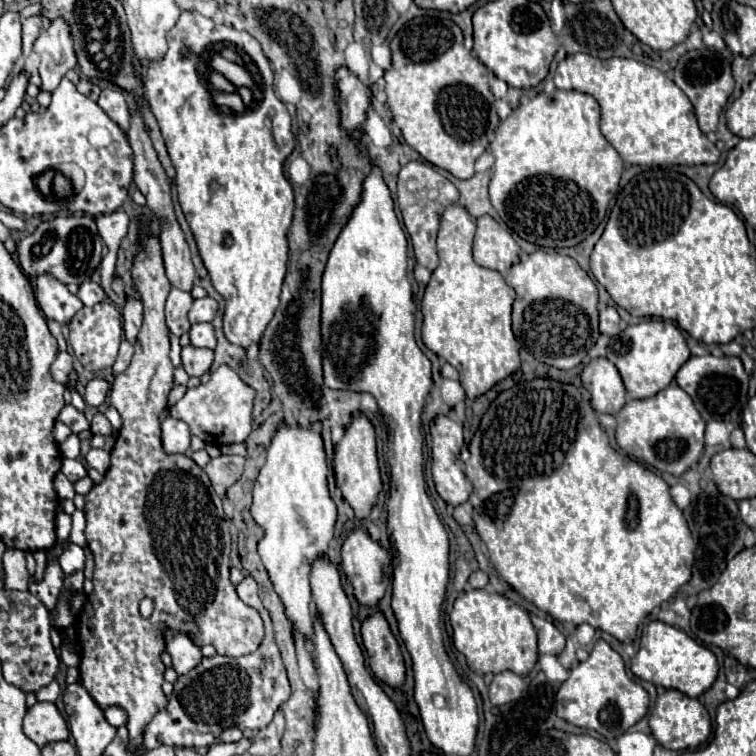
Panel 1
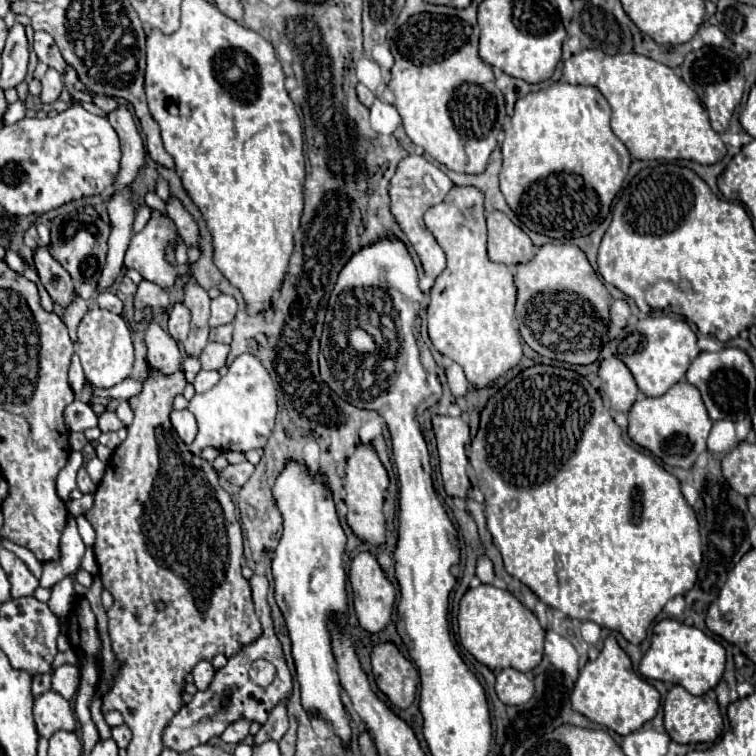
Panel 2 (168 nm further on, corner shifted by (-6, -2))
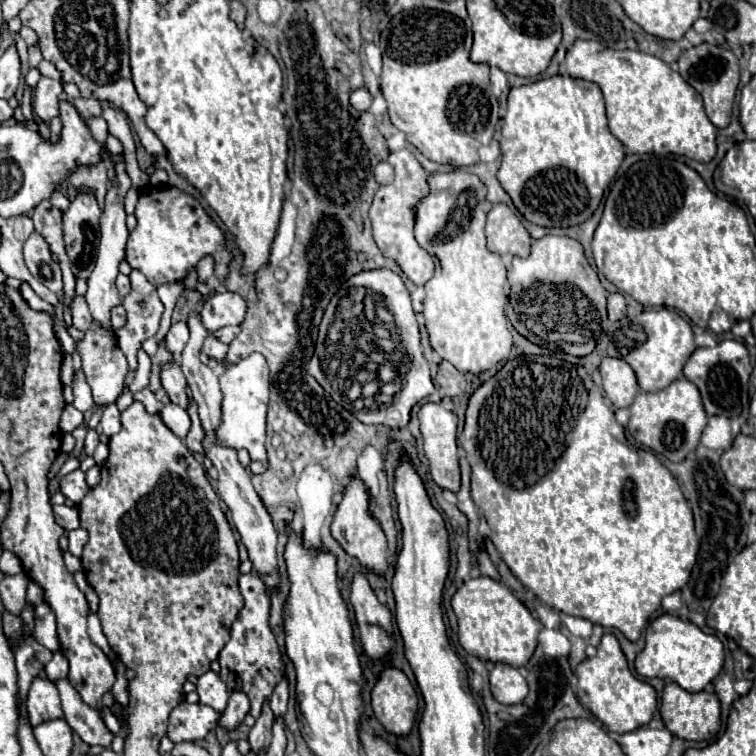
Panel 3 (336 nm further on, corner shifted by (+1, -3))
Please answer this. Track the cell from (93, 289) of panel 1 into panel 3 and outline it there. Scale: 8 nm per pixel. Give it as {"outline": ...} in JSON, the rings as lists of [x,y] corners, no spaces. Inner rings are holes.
{"outline":[[[122,305],[112,307],[112,311],[110,311],[110,323],[112,323],[114,329],[116,329],[116,327],[122,327],[122,325],[126,323],[126,311],[124,311]]]}

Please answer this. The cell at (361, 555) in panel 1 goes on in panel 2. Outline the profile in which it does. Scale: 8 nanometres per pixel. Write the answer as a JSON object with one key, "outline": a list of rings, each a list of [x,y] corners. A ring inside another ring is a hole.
{"outline":[[[369,552],[357,554],[351,564],[349,580],[351,580],[351,588],[353,588],[353,606],[355,606],[361,628],[365,628],[371,634],[385,630],[385,626],[391,622],[391,610],[395,604],[395,588],[383,574],[379,562]]]}

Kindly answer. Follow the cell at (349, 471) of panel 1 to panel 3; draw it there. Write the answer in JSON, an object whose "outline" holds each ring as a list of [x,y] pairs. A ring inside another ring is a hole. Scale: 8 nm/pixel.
{"outline":[[[352,477],[344,489],[344,497],[334,513],[332,521],[332,537],[346,549],[348,555],[356,557],[360,565],[370,567],[376,573],[384,573],[388,567],[386,561],[386,535],[380,527],[380,521],[370,513],[370,497],[368,497],[368,487],[362,479]]]}

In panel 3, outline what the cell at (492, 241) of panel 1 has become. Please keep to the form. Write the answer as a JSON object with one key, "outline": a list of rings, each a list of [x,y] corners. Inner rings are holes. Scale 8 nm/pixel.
{"outline":[[[502,203],[494,205],[488,211],[486,239],[488,239],[488,249],[492,253],[528,257],[530,235],[524,229],[520,217]]]}

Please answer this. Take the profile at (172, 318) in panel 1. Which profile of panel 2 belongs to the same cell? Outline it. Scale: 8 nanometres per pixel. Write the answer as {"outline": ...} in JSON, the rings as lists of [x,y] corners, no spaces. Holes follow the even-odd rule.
{"outline":[[[175,304],[171,308],[171,312],[169,312],[169,334],[177,342],[185,342],[187,340],[189,320],[191,320],[191,312],[187,310],[185,304]]]}

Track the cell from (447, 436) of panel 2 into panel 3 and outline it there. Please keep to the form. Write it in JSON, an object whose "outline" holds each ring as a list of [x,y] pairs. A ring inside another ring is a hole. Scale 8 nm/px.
{"outline":[[[424,403],[418,411],[420,419],[420,431],[424,437],[424,453],[430,461],[430,475],[434,483],[448,491],[460,489],[460,469],[458,469],[458,445],[456,445],[456,425],[458,417],[452,411],[446,411],[444,407],[436,403]]]}

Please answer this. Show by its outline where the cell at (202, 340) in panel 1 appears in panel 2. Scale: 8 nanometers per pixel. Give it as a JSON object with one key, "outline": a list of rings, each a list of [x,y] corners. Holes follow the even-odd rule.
{"outline":[[[225,324],[225,326],[217,326],[217,328],[211,328],[209,340],[215,340],[215,342],[223,342],[223,344],[231,344],[231,336],[233,336],[233,326],[231,326],[231,324]]]}

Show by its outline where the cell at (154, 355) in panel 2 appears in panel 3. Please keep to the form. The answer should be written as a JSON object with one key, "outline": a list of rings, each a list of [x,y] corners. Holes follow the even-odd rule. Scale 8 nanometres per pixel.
{"outline":[[[162,363],[160,365],[160,379],[162,379],[162,387],[168,393],[170,401],[186,409],[186,405],[188,405],[188,397],[184,393],[186,379],[184,379],[180,367],[174,363]]]}

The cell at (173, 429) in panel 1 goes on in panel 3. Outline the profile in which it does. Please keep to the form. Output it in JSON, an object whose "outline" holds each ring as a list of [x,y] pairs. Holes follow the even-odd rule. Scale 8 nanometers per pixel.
{"outline":[[[168,403],[168,405],[162,407],[160,417],[162,417],[162,421],[166,423],[166,427],[168,427],[174,435],[178,435],[182,441],[186,439],[186,435],[188,435],[188,431],[190,431],[190,417],[188,417],[186,409],[182,409],[180,405]]]}

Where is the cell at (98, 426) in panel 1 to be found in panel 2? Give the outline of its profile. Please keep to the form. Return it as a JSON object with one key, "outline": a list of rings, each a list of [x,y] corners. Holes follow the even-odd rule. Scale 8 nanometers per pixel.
{"outline":[[[103,412],[103,414],[99,416],[99,428],[101,428],[101,432],[119,430],[119,428],[123,428],[123,422],[117,418],[115,412]]]}

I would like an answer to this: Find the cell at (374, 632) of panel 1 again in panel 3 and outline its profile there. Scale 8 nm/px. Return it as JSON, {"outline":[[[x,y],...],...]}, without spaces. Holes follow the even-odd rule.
{"outline":[[[386,667],[372,687],[372,709],[386,731],[406,735],[412,729],[418,697],[408,677],[394,667]]]}

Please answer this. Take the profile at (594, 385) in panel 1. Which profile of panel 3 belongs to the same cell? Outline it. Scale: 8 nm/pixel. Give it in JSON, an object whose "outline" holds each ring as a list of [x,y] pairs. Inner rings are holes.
{"outline":[[[604,357],[600,363],[600,375],[602,375],[602,387],[610,403],[616,409],[630,407],[630,403],[638,393],[638,383],[632,367],[628,367],[624,359]]]}

